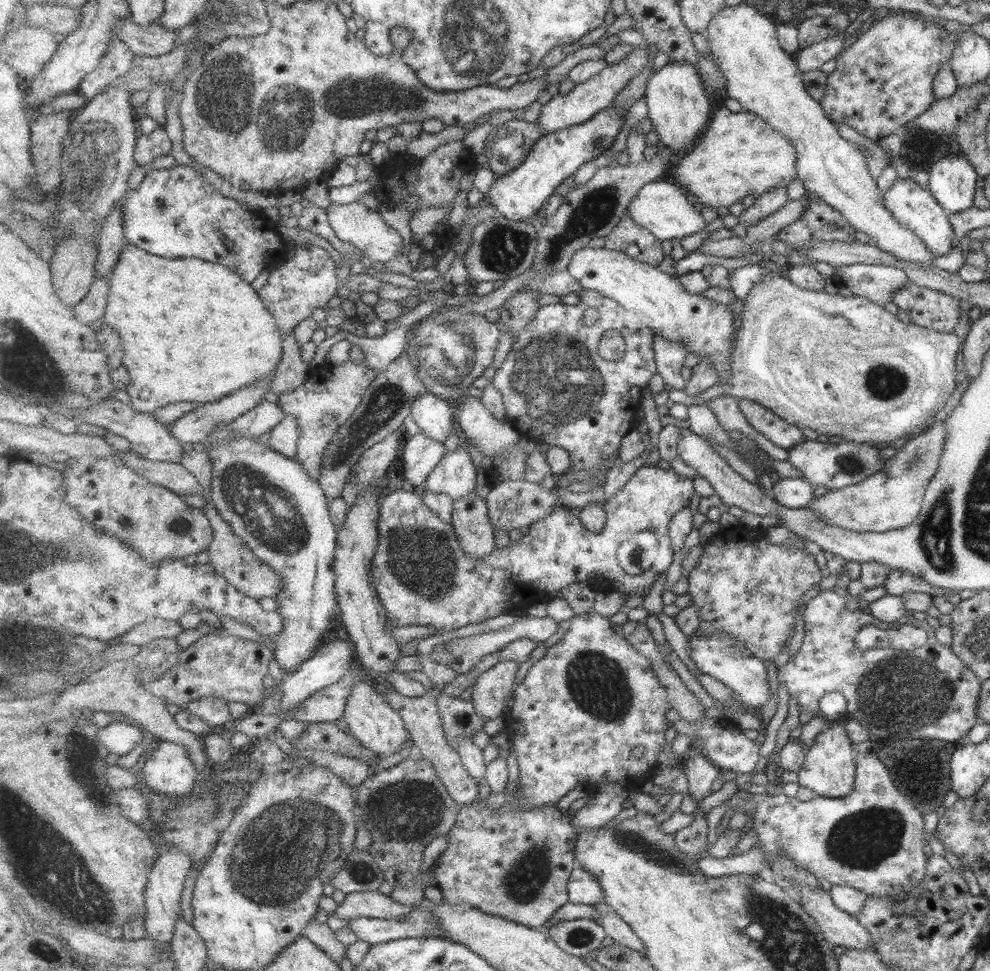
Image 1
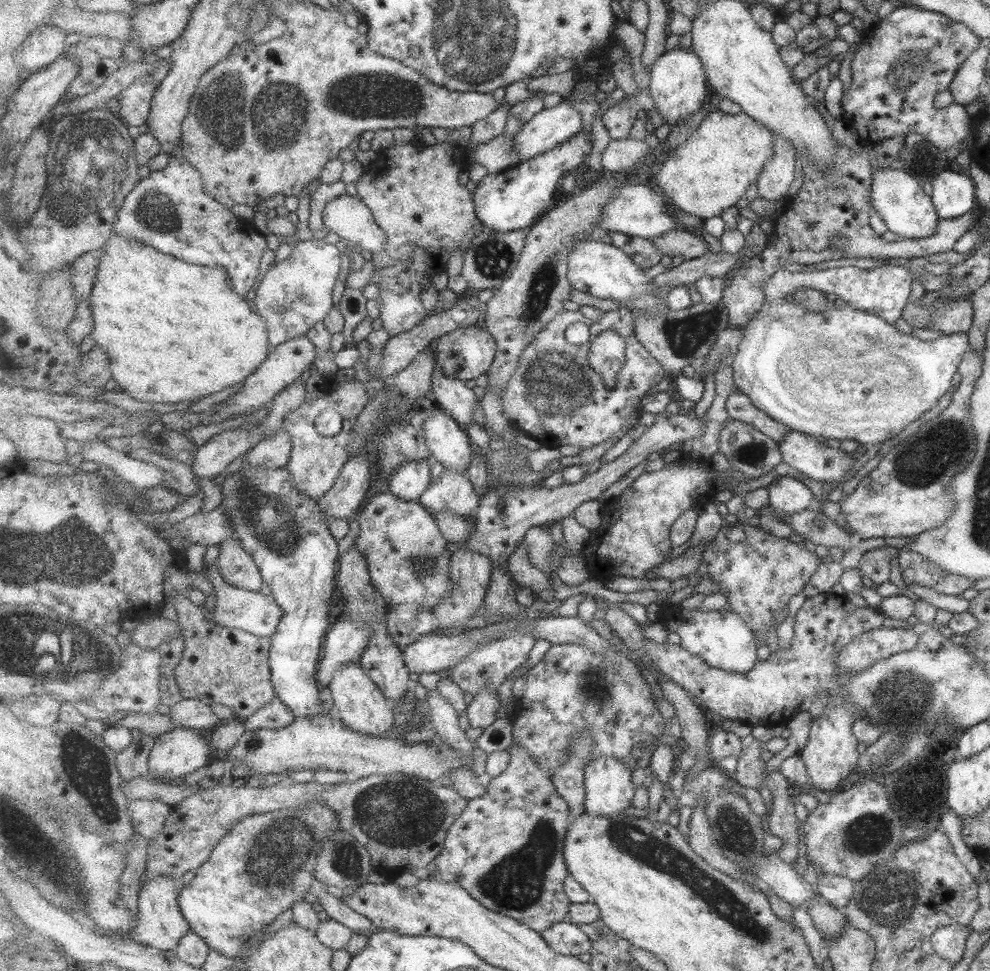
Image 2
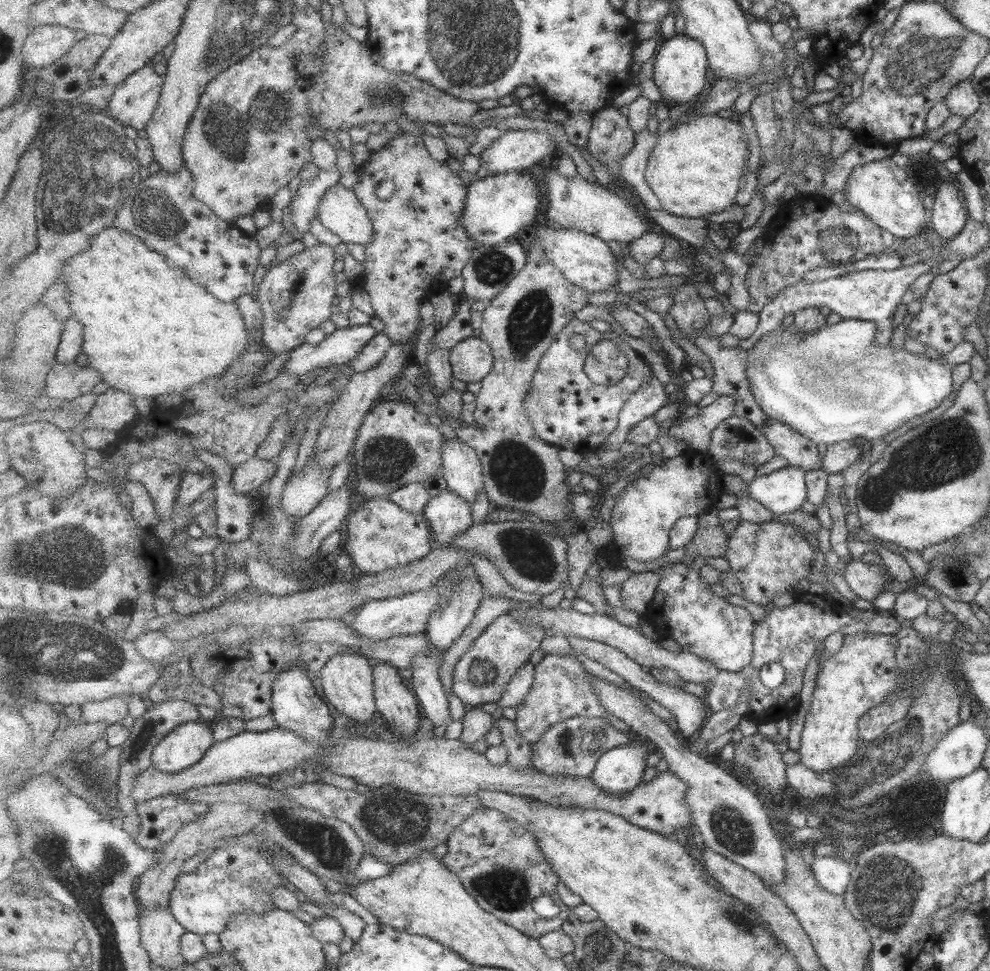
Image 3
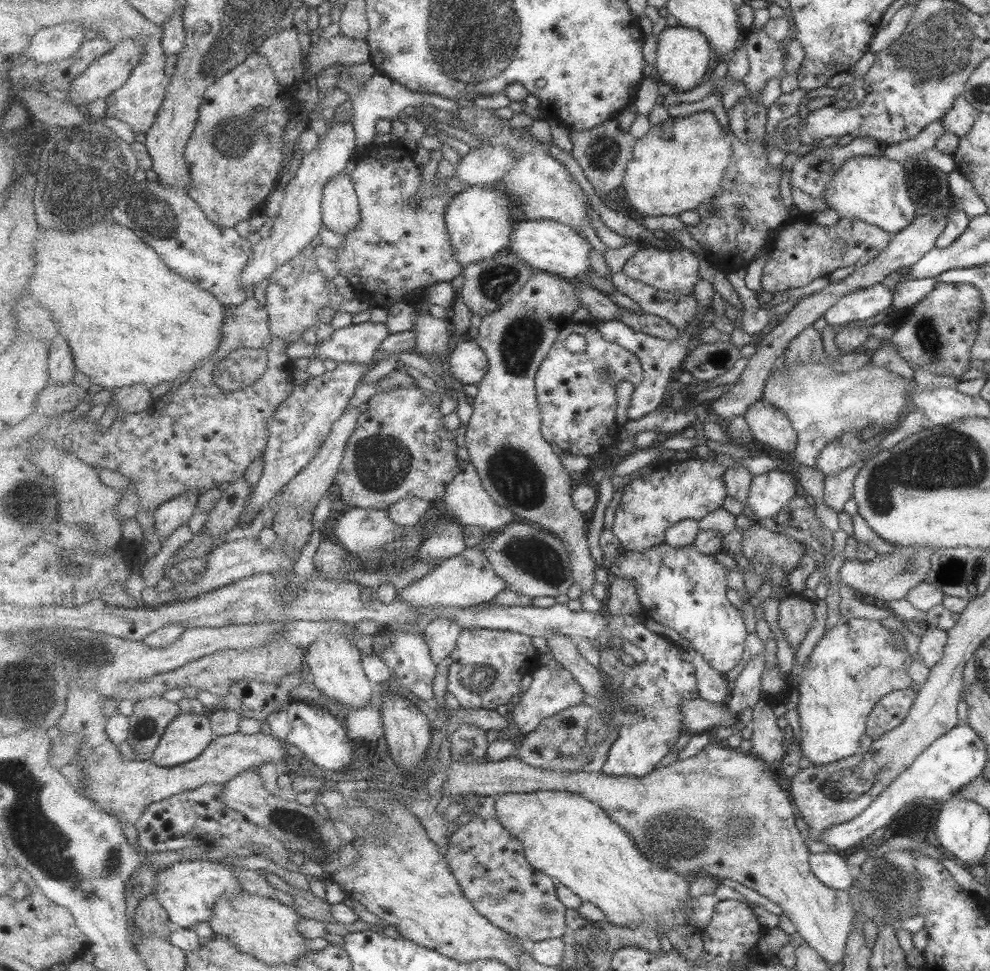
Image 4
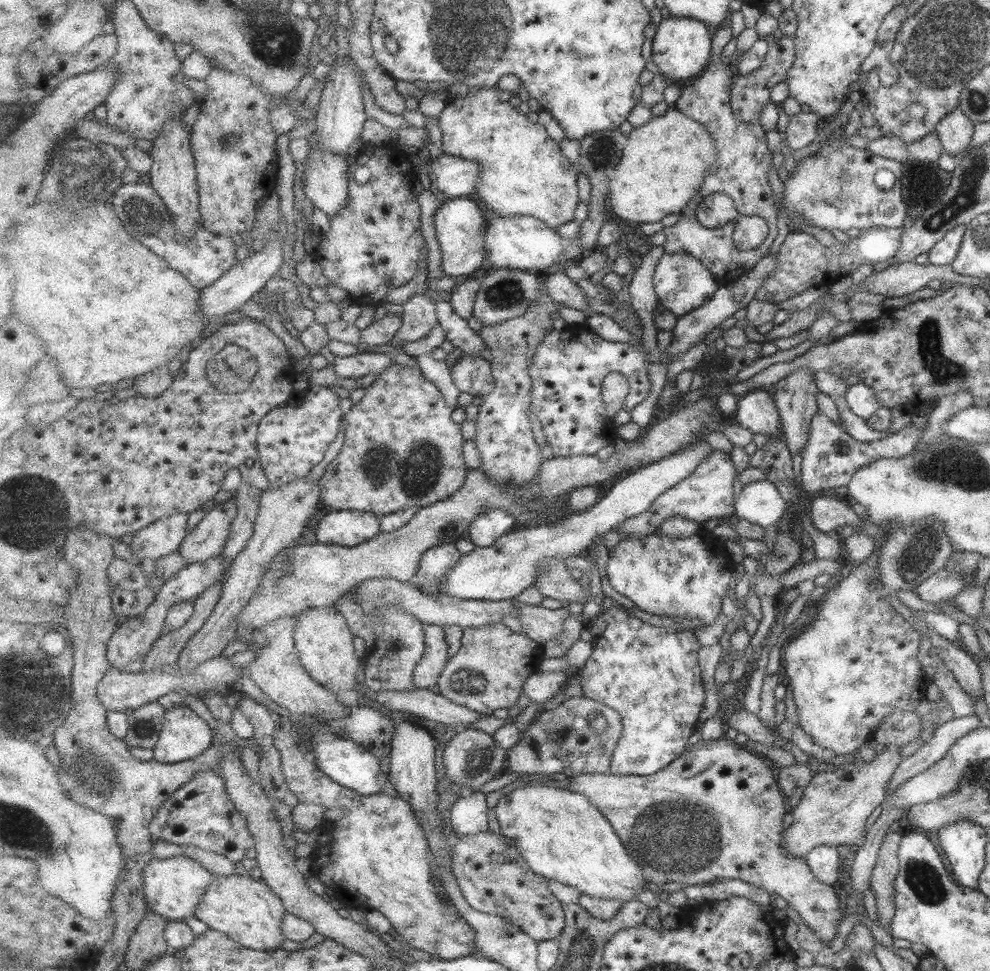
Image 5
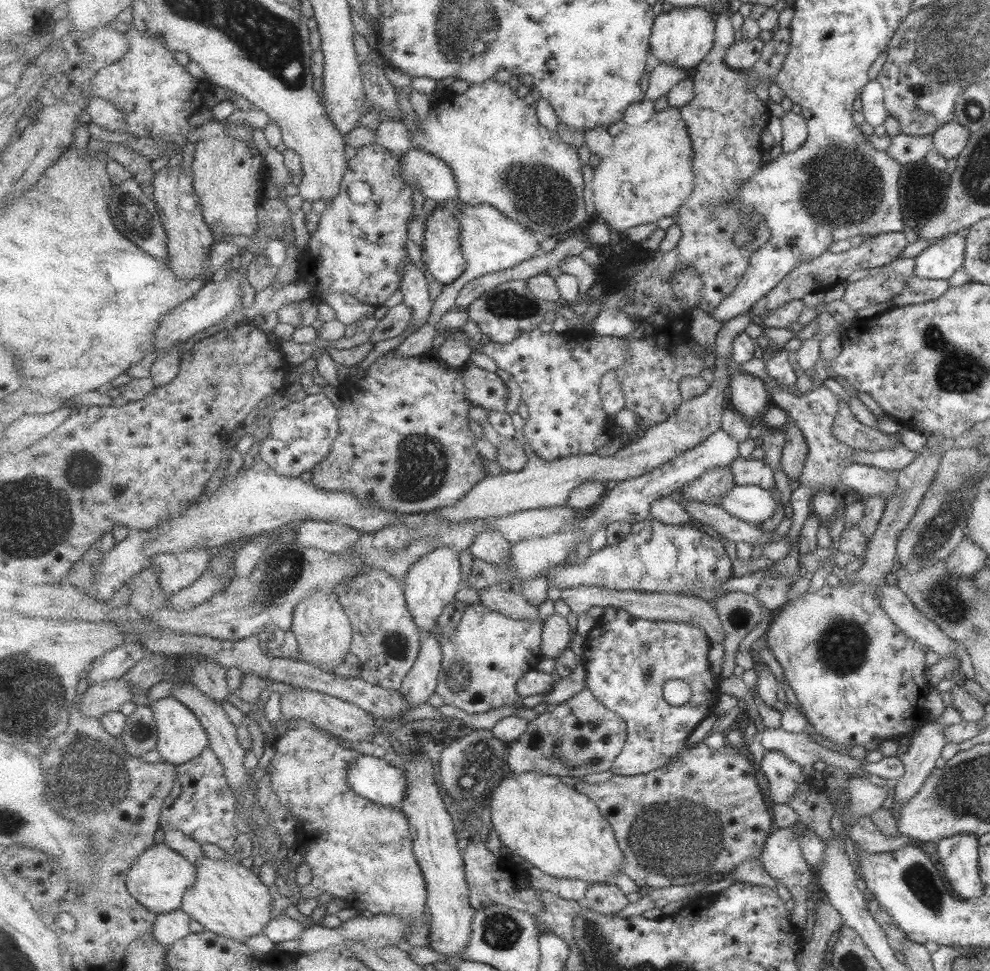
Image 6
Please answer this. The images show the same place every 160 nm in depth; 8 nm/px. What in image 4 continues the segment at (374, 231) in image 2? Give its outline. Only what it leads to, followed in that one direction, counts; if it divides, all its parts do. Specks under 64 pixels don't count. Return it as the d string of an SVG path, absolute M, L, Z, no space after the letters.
M336 174L327 182L323 198L324 225L334 233L345 236L361 224L361 206L352 175Z

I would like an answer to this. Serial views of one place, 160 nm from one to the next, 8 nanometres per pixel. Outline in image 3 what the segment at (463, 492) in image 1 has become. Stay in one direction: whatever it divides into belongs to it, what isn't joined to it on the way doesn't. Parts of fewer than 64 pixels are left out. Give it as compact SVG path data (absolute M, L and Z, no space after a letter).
M445 489L430 500L424 515L432 527L432 540L449 545L464 530L474 525L472 506L459 494Z

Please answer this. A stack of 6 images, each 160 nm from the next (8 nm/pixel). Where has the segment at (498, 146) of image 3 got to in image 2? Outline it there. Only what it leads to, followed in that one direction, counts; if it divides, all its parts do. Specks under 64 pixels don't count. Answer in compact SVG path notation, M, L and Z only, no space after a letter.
M567 100L545 108L514 135L514 150L521 162L554 150L581 132L581 114Z

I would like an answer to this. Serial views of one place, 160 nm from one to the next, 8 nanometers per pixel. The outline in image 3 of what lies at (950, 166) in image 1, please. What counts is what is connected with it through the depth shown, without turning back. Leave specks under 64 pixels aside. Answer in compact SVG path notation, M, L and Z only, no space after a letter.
M941 183L930 213L930 228L937 237L941 241L955 237L967 225L967 214L962 193L952 183Z

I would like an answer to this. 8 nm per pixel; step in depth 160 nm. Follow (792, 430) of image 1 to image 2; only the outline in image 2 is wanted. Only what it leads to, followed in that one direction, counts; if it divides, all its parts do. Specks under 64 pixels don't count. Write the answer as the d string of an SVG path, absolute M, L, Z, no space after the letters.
M736 389L729 395L725 409L729 418L751 424L779 444L787 431L790 430L787 425L781 424L778 420L772 419L766 412L758 409L750 396Z

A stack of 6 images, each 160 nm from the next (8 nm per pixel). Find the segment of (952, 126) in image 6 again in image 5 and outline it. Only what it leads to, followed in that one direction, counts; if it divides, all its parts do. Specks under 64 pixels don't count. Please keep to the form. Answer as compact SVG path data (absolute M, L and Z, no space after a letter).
M957 106L951 113L941 118L934 133L937 135L942 150L955 156L970 145L973 131L974 125L970 120L967 120L967 117Z

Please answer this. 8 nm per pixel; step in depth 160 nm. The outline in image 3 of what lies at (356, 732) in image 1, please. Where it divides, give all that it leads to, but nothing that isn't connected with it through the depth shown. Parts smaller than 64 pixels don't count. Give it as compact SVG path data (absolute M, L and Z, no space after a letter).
M349 650L345 653L335 654L322 671L326 698L339 714L353 718L359 723L367 722L373 714L378 713L376 683L373 674L373 661L363 657L361 653Z

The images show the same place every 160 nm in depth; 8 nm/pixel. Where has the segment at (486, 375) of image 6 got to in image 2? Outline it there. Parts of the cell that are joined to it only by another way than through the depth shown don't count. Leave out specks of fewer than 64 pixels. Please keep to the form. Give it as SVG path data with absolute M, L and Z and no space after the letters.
M474 325L435 339L425 351L431 351L436 356L436 369L441 369L452 379L465 381L488 373L496 360L498 346L495 337L489 331Z

